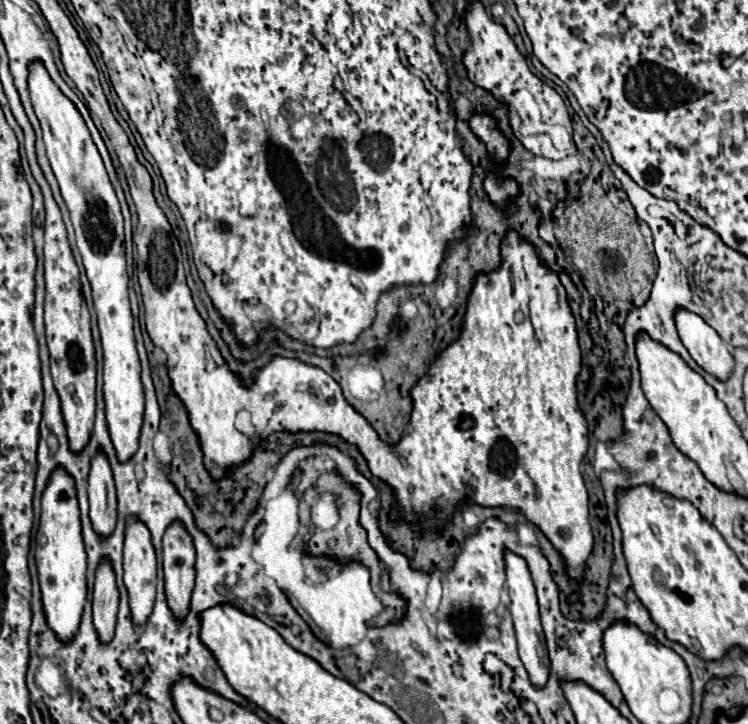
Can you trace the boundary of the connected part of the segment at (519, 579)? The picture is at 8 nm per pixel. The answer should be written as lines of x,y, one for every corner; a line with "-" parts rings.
505,549
505,573
507,573
507,587
509,587
509,611
515,623
515,635
517,635
517,645
519,645
519,657
523,665
527,667
527,673
531,681
537,687
543,687
549,675
549,657
547,657
547,645
545,645
545,635
543,627
539,621
539,605
537,605
537,595
535,587
531,581
531,573
527,569
527,563
523,557
515,555
513,551

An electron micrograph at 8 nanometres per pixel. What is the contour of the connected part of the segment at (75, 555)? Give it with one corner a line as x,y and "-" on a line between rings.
57,467
51,473
49,483
43,491
39,531
45,535
45,545
37,549
37,567
39,567
39,583
43,593
43,609
45,609
47,625
57,633
61,641
69,641
79,629
79,621
85,605
87,553
81,537
75,479
63,467

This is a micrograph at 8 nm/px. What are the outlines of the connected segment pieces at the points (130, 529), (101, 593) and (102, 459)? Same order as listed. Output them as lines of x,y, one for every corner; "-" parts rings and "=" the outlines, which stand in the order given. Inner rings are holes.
129,517
125,525
125,551
123,551
123,581
129,591
129,603
131,603
131,613
133,613
133,623
145,623
151,615
153,601
155,601
155,569
157,569
157,559
155,559
155,547
151,543
151,533
143,521
137,517
=
103,559
97,569
93,591
93,623
103,643
113,639
117,605
119,605
119,589
115,583
115,571
111,569
111,561
=
103,451
95,453
91,459
91,473
89,473
89,517
93,521
93,529
107,537
115,529
117,521
117,497
115,497
115,483
113,471

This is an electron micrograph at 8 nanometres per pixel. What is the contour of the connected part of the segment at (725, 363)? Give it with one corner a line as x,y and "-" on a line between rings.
687,309
675,311
675,325
683,345
705,371
719,379
727,379
731,375
731,351
711,325
707,325
697,313
691,313

